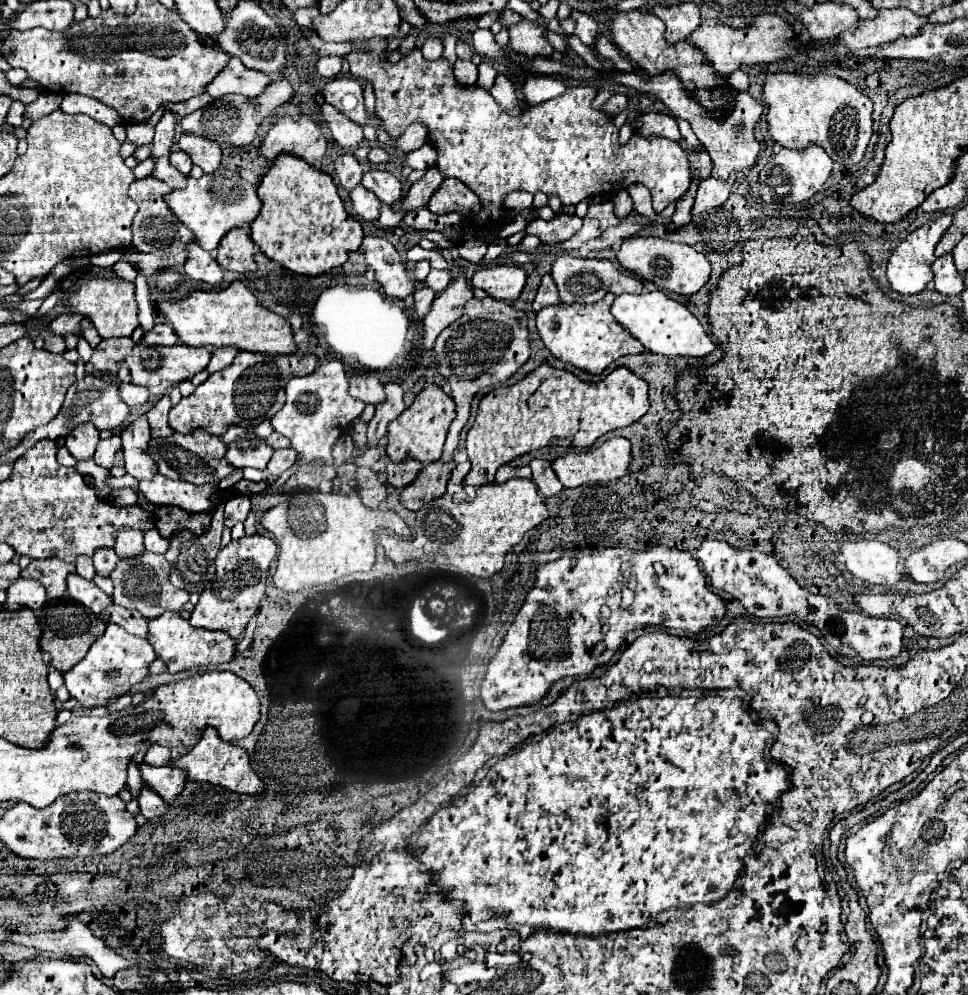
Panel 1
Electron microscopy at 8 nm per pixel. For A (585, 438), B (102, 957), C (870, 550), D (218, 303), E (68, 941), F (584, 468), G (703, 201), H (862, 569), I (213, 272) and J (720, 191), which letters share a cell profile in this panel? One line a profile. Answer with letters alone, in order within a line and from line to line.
A
B E
C H
D
F
G J
I

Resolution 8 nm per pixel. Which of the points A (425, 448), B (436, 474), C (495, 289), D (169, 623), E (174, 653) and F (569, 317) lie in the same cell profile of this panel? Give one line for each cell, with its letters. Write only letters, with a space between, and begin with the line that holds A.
A
B
C
D E
F

